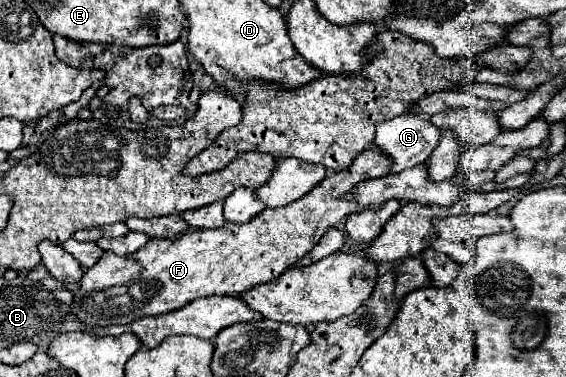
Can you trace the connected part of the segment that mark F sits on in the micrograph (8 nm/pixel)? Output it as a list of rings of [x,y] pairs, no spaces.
[[[371,145],[353,159],[349,169],[325,177],[313,191],[309,191],[309,195],[297,199],[297,203],[289,203],[289,207],[263,209],[261,215],[257,215],[257,219],[251,219],[249,223],[225,223],[219,229],[205,229],[205,231],[189,229],[177,235],[177,239],[149,239],[145,247],[141,247],[129,257],[119,257],[113,255],[111,251],[105,251],[103,257],[85,271],[81,287],[75,293],[73,313],[87,325],[123,325],[141,317],[175,311],[197,297],[243,293],[259,283],[273,281],[287,267],[295,265],[305,253],[309,253],[329,227],[333,227],[343,217],[357,211],[357,207],[353,207],[353,203],[345,199],[345,195],[353,191],[357,183],[377,179],[387,173],[389,173],[389,157],[381,155],[381,151],[377,151],[377,147]]]

